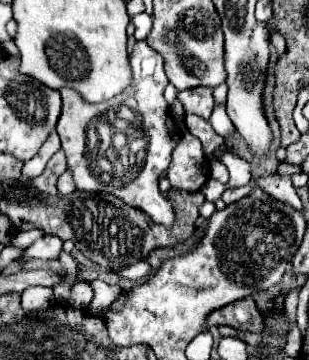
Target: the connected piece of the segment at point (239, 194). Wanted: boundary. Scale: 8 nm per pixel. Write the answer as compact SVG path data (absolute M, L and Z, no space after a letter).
M243 186L243 188L227 188L227 190L223 192L221 200L223 200L225 204L231 204L231 202L241 200L241 198L243 198L243 196L247 196L249 192L251 192L251 186Z

